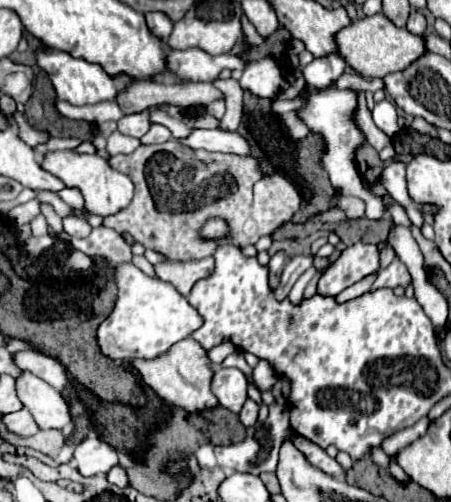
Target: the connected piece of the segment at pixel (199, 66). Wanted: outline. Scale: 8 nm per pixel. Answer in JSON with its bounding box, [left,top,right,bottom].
[167,49,237,81]

